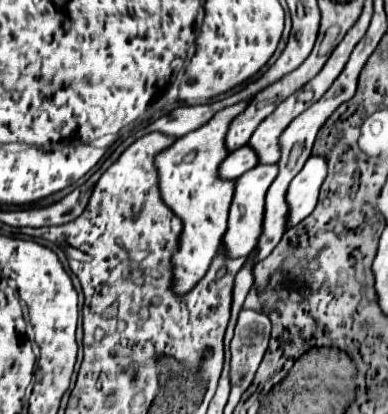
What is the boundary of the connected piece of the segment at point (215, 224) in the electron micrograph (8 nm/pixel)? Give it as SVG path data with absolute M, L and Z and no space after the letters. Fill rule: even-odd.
M250 100L238 102L226 110L220 110L214 114L210 122L206 122L202 128L182 136L178 142L174 142L170 148L160 152L156 156L156 168L160 176L160 190L164 202L182 218L184 230L180 234L180 246L174 256L174 286L172 290L176 294L190 292L196 282L206 274L214 254L218 252L222 234L228 226L228 208L234 196L236 180L222 180L218 176L218 166L224 162L228 150L226 150L226 130Z

